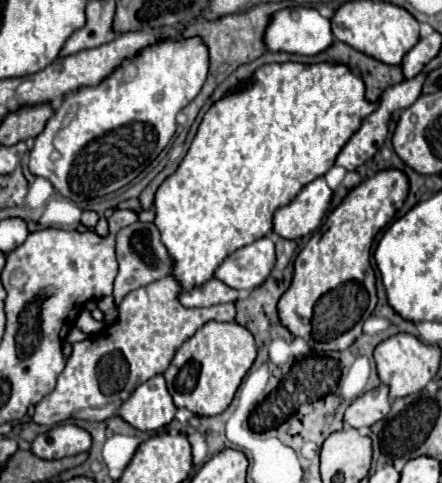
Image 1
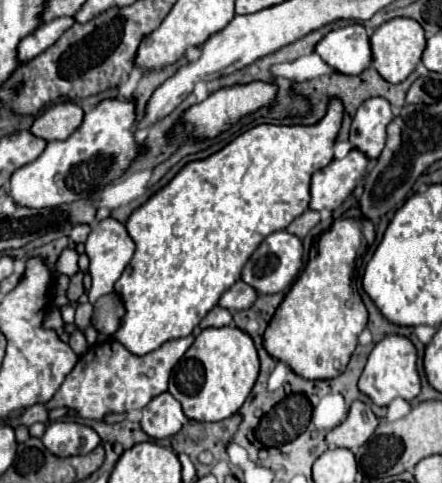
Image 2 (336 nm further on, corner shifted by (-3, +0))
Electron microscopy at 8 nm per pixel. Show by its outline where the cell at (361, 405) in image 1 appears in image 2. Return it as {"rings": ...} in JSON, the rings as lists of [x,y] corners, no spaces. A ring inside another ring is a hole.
{"rings":[[[355,401],[349,407],[347,419],[329,431],[325,435],[325,441],[329,445],[353,451],[353,449],[361,447],[371,437],[375,427],[377,427],[377,417],[369,409],[369,405],[365,405],[363,401]]]}

